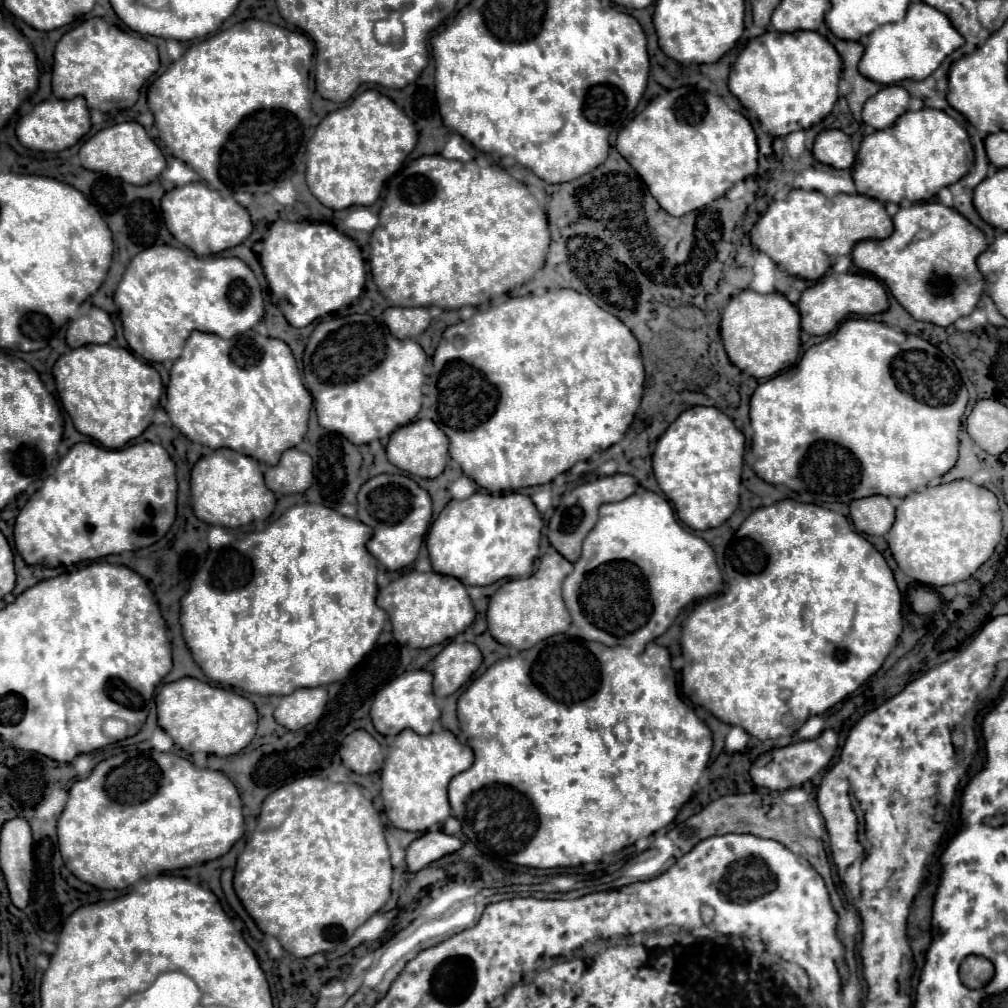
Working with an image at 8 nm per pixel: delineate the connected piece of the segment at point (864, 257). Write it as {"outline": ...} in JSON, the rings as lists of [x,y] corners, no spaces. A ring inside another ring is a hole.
{"outline":[[[920,202],[920,204],[902,206],[900,212],[892,218],[892,222],[894,222],[894,232],[890,234],[890,238],[866,240],[854,246],[852,250],[854,266],[882,280],[892,292],[892,296],[920,322],[932,322],[936,326],[950,326],[958,318],[968,316],[976,308],[984,290],[984,276],[976,264],[978,254],[986,250],[986,236],[982,234],[982,230],[978,230],[960,212],[940,202]],[[920,230],[932,230],[932,236],[926,240],[912,240],[912,236],[918,234]]]}

